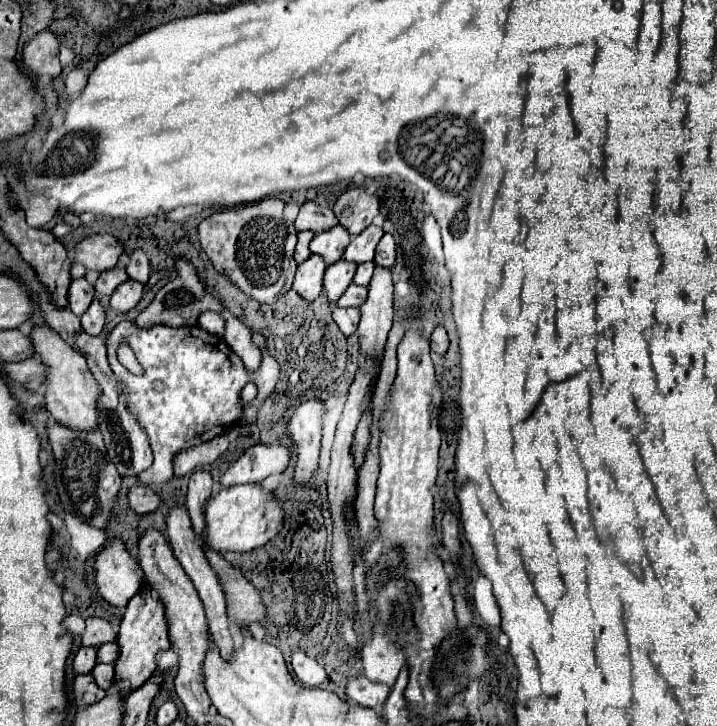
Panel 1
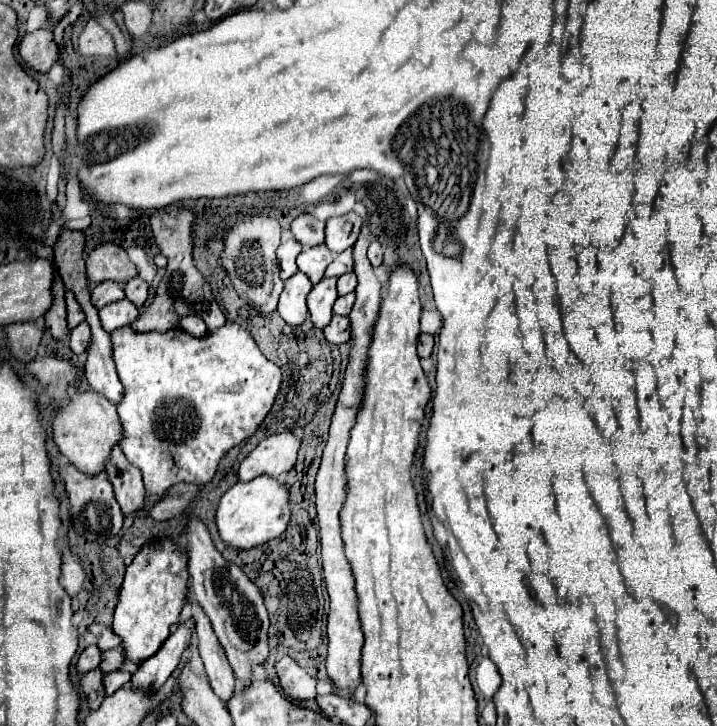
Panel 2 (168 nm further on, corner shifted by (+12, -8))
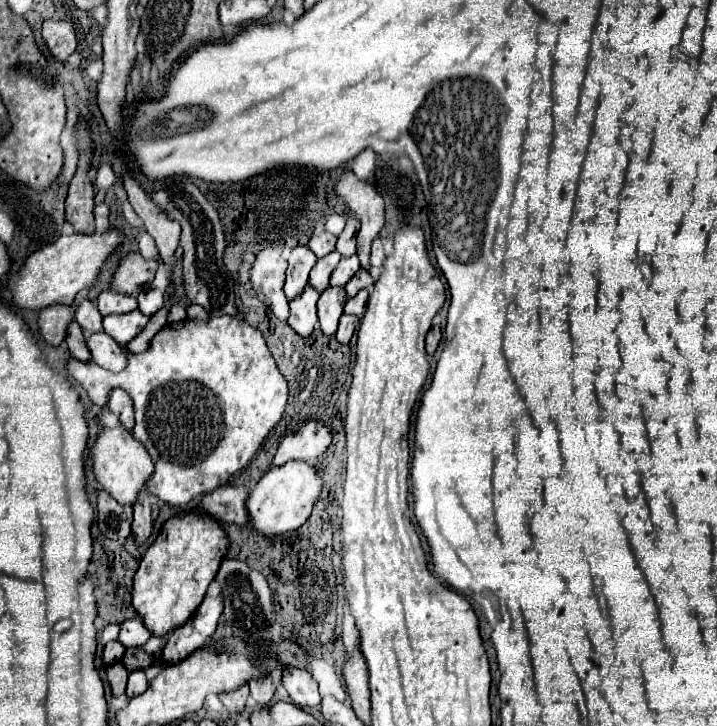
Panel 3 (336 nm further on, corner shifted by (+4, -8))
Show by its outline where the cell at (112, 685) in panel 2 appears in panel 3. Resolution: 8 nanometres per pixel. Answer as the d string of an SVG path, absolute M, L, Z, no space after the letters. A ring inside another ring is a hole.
M134 670L130 676L128 676L128 686L126 686L126 696L132 698L132 696L138 696L138 692L144 692L144 688L148 686L148 680L144 676L142 670Z

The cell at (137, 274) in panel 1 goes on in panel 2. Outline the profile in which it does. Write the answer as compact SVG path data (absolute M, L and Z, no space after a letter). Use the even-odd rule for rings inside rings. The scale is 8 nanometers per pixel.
M132 278L132 282L128 282L124 290L126 290L126 298L134 306L138 306L138 308L144 306L144 302L148 298L148 284L142 278Z

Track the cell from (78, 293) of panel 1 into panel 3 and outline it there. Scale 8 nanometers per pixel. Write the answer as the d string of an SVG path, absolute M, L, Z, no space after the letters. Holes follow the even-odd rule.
M88 298L78 300L74 318L76 318L76 322L82 326L82 330L86 334L92 334L92 332L100 332L102 330L102 314L98 312L98 308Z

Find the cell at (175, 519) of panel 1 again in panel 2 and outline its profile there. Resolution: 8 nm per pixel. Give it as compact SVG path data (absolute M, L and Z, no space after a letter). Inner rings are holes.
M192 604L192 616L196 620L196 634L200 640L200 658L206 666L210 686L222 702L228 702L234 694L236 678L228 664L224 648L220 646L214 630L210 626L210 620L204 616L204 610L198 604Z

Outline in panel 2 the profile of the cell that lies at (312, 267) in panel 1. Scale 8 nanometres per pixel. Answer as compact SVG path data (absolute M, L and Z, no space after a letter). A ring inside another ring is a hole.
M296 272L284 282L284 292L278 302L278 314L288 326L300 326L308 318L306 296L310 294L312 284L304 272Z

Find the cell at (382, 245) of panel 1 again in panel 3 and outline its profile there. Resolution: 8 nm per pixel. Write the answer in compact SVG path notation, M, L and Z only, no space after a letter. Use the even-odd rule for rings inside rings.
M376 238L376 240L372 242L372 256L370 256L370 264L372 264L372 268L382 268L384 260L386 260L386 254L384 254L384 248L382 248L382 240L380 240L380 238Z

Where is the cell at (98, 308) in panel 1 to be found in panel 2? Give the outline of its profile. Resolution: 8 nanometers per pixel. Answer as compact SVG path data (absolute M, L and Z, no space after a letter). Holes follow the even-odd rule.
M82 322L82 324L78 324L78 326L70 332L70 342L68 342L68 344L70 344L72 352L74 352L76 356L80 356L80 354L84 354L84 352L88 350L90 340L92 340L90 326L88 326L86 322Z

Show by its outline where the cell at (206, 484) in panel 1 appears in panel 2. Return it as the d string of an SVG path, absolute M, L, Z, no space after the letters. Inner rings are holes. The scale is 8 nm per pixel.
M190 518L186 528L186 552L188 552L188 570L190 570L190 592L206 612L212 622L212 628L226 650L230 666L240 680L242 688L248 688L252 682L252 666L264 664L268 658L268 612L262 600L260 588L236 566L228 564L222 554L216 550L204 522L200 518Z

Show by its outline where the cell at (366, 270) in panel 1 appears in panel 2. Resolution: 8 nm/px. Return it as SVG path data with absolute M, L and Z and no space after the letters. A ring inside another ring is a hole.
M354 272L340 276L340 278L338 278L338 294L344 296L344 294L348 294L348 292L354 292L356 284L358 284L358 282L356 282L356 274L354 274Z

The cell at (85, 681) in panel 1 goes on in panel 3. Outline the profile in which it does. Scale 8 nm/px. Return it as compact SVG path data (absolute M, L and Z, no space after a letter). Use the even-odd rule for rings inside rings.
M116 662L116 664L112 664L112 666L106 668L106 678L110 682L110 690L112 690L114 698L120 696L120 694L124 694L128 672L126 672L126 668L120 662Z

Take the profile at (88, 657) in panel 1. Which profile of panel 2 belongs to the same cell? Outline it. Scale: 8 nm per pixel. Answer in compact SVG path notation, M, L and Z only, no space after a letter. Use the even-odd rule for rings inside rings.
M88 646L80 658L78 658L78 670L84 674L84 672L90 672L94 668L100 666L100 660L102 660L102 650L98 646Z

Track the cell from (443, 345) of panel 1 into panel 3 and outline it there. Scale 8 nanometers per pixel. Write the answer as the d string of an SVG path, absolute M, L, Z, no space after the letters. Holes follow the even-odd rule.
M432 326L432 328L430 328L430 332L426 334L426 352L428 352L428 354L434 354L434 352L436 352L438 344L440 344L440 338L442 338L440 328Z

